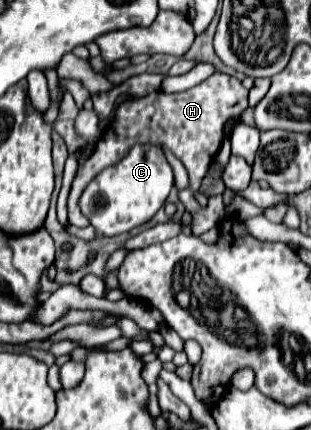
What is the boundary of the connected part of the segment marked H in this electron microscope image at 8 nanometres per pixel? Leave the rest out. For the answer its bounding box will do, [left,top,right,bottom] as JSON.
[67,75,247,227]

